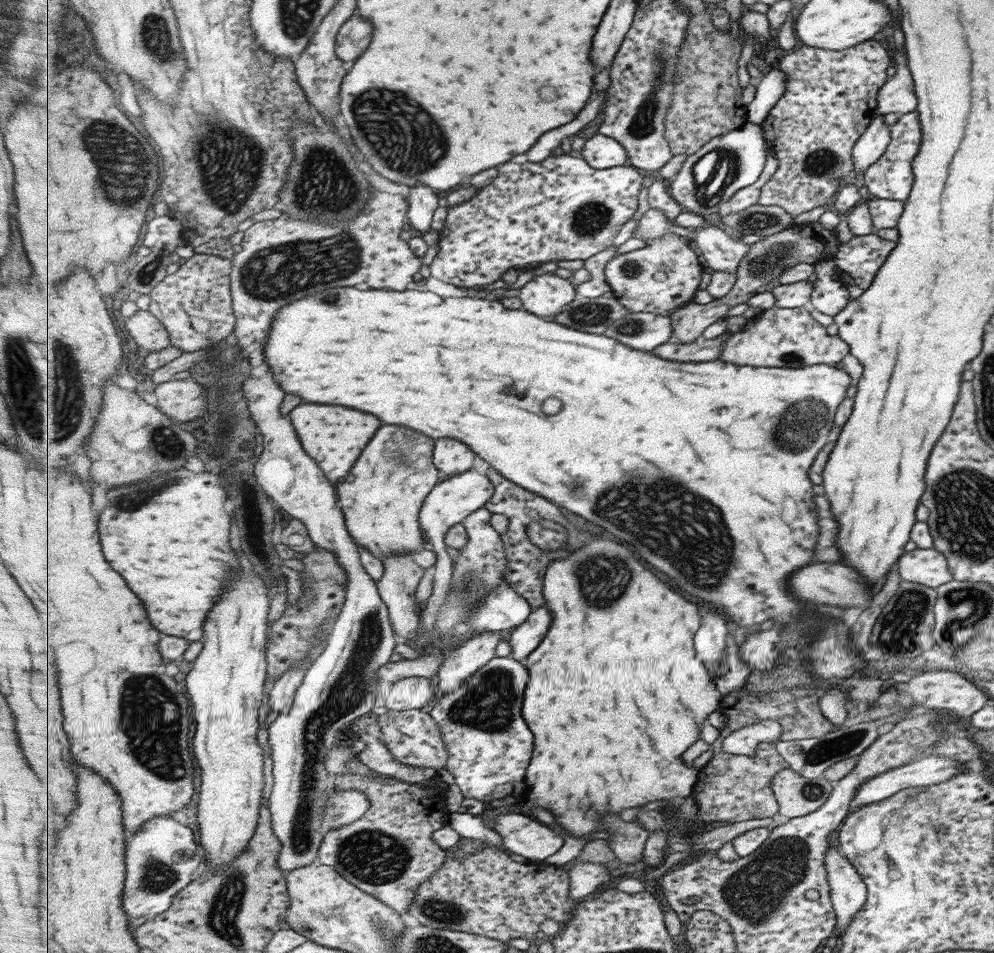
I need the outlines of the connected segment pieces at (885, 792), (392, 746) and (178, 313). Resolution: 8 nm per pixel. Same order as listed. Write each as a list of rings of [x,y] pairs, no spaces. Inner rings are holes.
[[[934,755],[921,756],[915,761],[911,761],[899,768],[893,768],[893,770],[887,770],[887,772],[883,772],[883,774],[877,774],[877,776],[873,776],[873,778],[867,778],[865,783],[856,789],[855,794],[852,796],[851,803],[852,806],[869,805],[869,803],[883,800],[903,789],[931,786],[933,784],[947,782],[949,778],[953,778],[955,774],[961,774],[961,772],[965,772],[965,770],[967,770],[965,769],[965,765],[959,763],[959,761],[955,761],[955,759],[935,757]]]
[[[420,709],[389,710],[378,717],[378,723],[381,727],[380,738],[397,762],[417,768],[435,768],[437,771],[446,769],[449,754],[447,754],[444,732],[431,712],[423,712]]]
[[[194,253],[174,274],[167,276],[150,293],[150,311],[167,328],[172,344],[185,352],[195,352],[218,343],[236,330],[232,298],[233,262],[214,254]]]

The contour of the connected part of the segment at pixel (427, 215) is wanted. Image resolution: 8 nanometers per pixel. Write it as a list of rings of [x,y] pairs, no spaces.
[[[419,183],[410,187],[408,194],[409,222],[422,233],[432,230],[432,222],[439,208],[439,196],[434,188]]]

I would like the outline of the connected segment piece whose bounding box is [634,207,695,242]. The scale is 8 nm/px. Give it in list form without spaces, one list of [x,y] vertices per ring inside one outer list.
[[[650,207],[638,221],[634,236],[645,240],[645,238],[660,238],[660,236],[665,236],[670,232],[686,237],[690,242],[695,242],[694,230],[673,224],[661,209]]]

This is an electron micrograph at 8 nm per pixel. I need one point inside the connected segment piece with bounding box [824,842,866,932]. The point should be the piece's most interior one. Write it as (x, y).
(848, 893)

